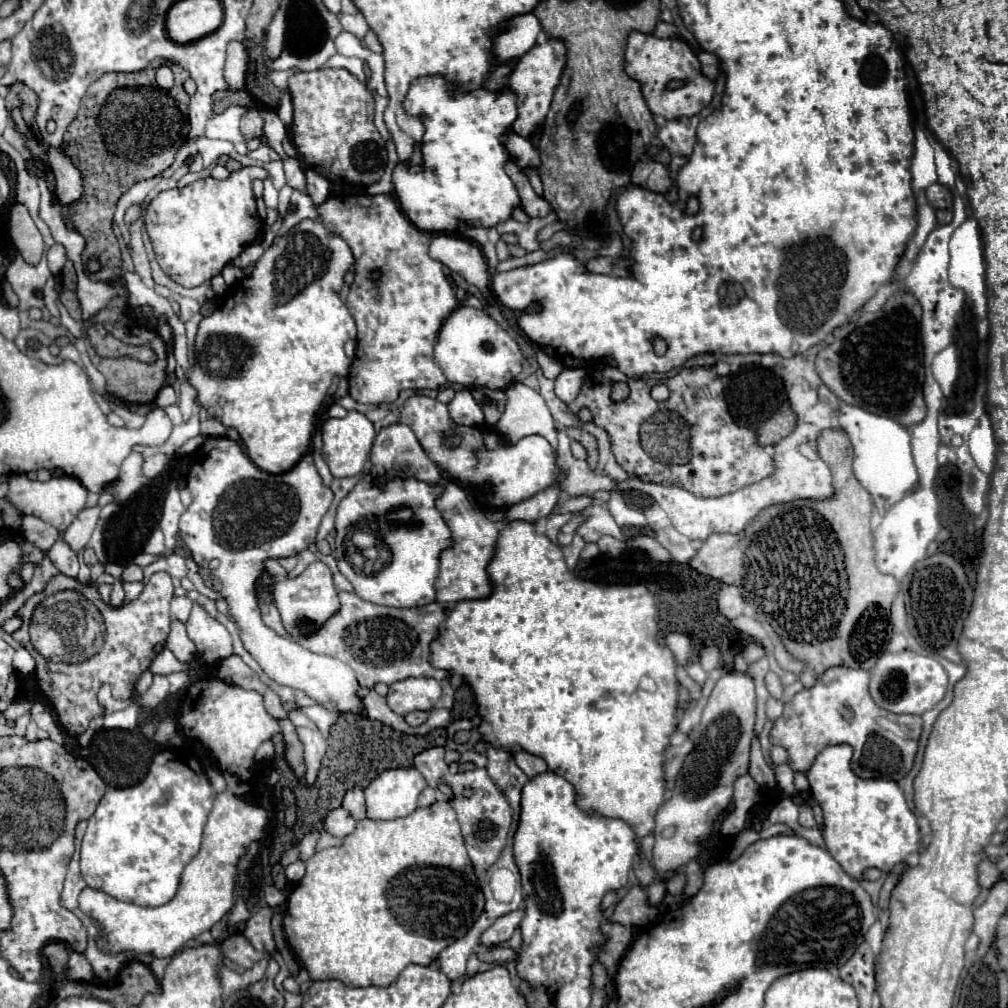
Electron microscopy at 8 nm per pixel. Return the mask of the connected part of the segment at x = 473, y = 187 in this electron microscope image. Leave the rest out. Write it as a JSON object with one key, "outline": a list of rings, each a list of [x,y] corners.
{"outline":[[[427,74],[411,82],[403,106],[409,116],[419,116],[425,126],[425,134],[417,144],[423,156],[423,168],[413,172],[409,162],[397,162],[393,170],[393,192],[405,216],[423,232],[445,234],[455,234],[459,222],[473,228],[493,228],[509,220],[513,216],[513,208],[521,204],[521,198],[513,180],[505,172],[505,164],[511,156],[503,144],[503,138],[513,134],[513,122],[517,120],[517,94],[511,90],[487,88],[465,92],[441,74]]]}

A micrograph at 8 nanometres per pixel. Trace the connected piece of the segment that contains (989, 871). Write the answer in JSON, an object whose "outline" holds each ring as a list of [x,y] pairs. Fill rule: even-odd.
{"outline":[[[991,860],[979,864],[979,884],[981,888],[991,888],[997,882],[997,866]]]}

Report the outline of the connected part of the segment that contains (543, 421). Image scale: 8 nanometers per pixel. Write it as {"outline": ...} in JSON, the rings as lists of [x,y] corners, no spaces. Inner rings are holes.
{"outline":[[[511,384],[507,390],[507,408],[495,430],[511,444],[525,436],[543,436],[557,450],[557,422],[547,408],[543,396],[525,384]]]}

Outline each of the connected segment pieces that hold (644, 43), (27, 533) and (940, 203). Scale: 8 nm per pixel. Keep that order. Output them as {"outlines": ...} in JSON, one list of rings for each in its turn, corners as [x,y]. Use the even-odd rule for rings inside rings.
{"outlines":[[[[631,32],[625,52],[625,72],[641,84],[649,110],[667,120],[699,114],[715,94],[715,84],[701,72],[697,56],[683,40],[663,40],[651,34]]],[[[23,516],[23,524],[19,528],[21,538],[25,538],[27,542],[35,544],[41,550],[49,550],[53,546],[53,542],[59,538],[57,528],[53,528],[51,524],[35,518],[35,516]]],[[[939,182],[931,184],[925,190],[925,194],[927,194],[927,200],[929,200],[929,204],[933,208],[951,208],[953,206],[953,194],[951,194],[951,190],[947,186],[939,184]]]]}

